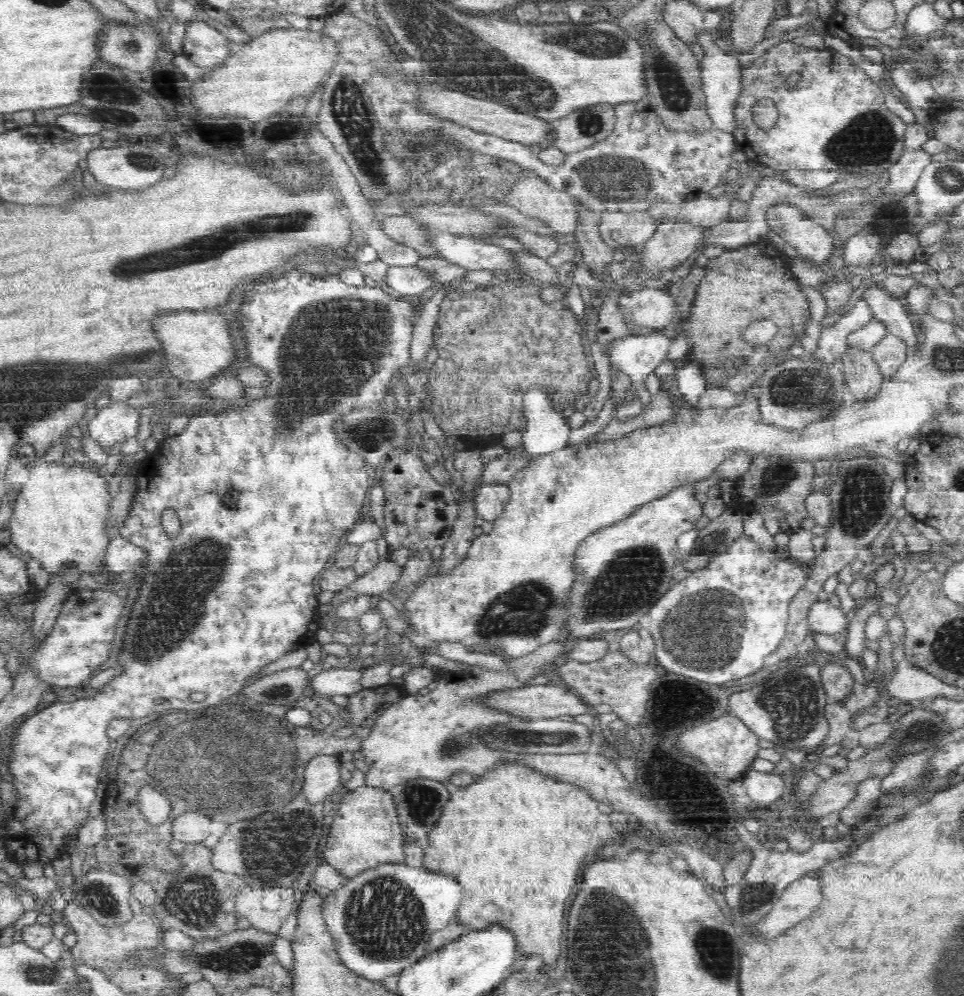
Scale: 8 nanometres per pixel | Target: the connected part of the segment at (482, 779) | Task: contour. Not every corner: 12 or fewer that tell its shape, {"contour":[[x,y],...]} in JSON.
{"contour":[[502,764],[452,792],[424,868],[458,920],[556,962],[584,844],[586,789]]}

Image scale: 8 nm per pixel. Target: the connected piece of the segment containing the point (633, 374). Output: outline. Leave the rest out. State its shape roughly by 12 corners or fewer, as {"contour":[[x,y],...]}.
{"contour":[[668,328],[612,342],[609,366],[640,386],[665,360]]}

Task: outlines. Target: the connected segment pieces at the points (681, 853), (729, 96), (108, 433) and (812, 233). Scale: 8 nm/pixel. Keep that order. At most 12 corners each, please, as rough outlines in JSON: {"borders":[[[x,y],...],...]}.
{"borders":[[[675,841],[666,852],[686,859],[688,872],[726,892],[722,861]],[[709,48],[699,62],[714,128],[736,132],[737,57]],[[112,402],[88,423],[106,448],[136,436],[141,412]],[[772,205],[772,229],[802,256],[825,264],[834,250],[828,231],[795,206]]]}

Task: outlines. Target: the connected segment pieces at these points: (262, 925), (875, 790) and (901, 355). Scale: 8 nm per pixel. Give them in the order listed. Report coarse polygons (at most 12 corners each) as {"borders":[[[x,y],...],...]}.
{"borders":[[[292,888],[233,897],[235,912],[262,932],[280,932],[292,914]],[[880,778],[862,780],[840,821],[864,823],[881,796]],[[892,334],[872,349],[881,375],[892,378],[910,349]]]}

